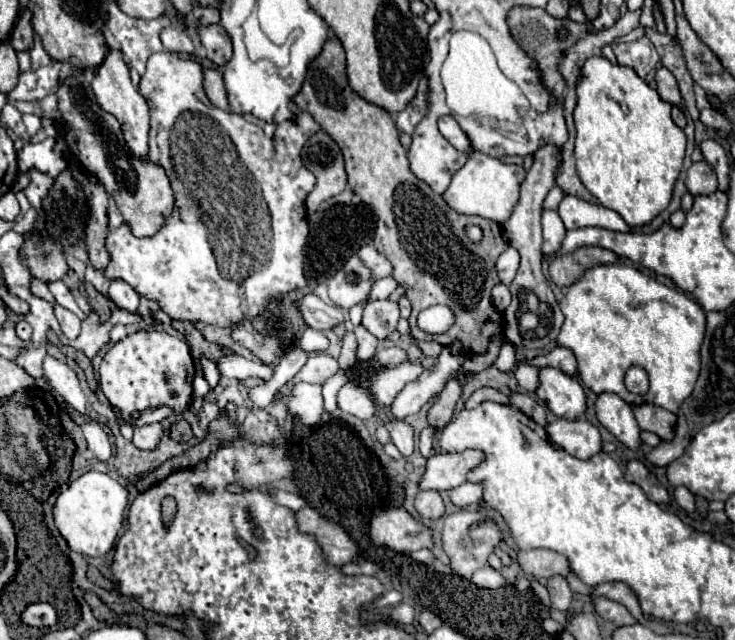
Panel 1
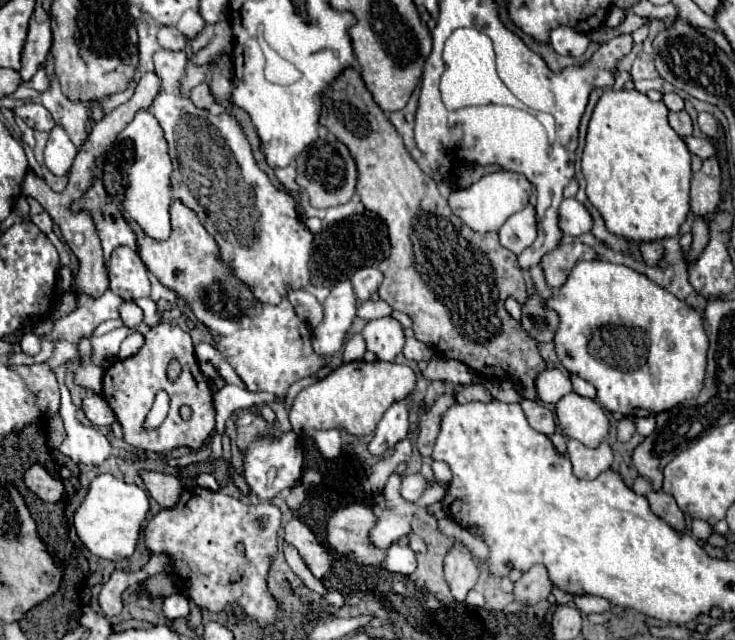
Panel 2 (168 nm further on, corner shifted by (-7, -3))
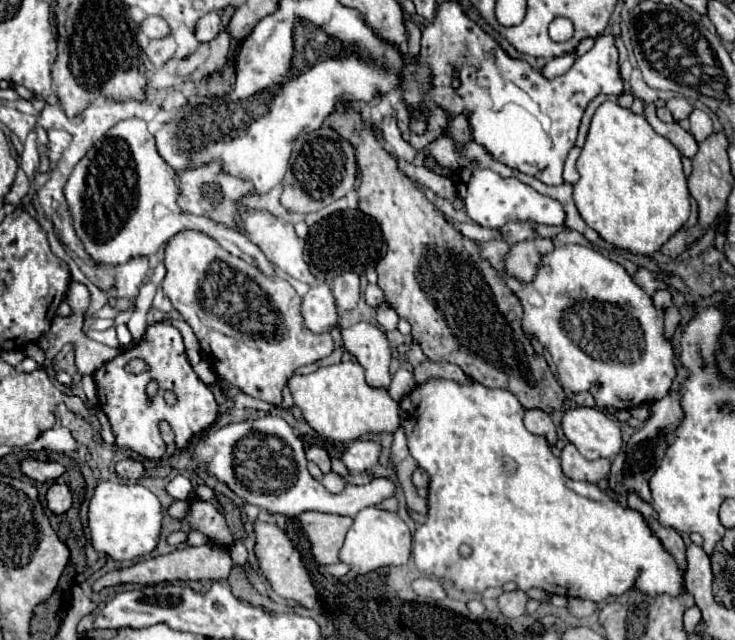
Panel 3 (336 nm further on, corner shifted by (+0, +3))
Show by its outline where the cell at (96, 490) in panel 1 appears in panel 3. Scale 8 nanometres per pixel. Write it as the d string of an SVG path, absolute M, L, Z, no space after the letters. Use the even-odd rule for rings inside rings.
M101 481L89 503L87 517L93 547L119 561L133 561L151 553L161 537L163 507L159 499L143 485Z

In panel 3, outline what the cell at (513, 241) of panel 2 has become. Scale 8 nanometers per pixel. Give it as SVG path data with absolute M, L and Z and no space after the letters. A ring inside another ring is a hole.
M449 219L455 227L455 231L459 231L461 235L473 239L473 241L487 241L487 239L501 239L501 235L495 231L495 229L485 229L477 223L473 223L471 219L463 219L463 221L457 221L457 219Z

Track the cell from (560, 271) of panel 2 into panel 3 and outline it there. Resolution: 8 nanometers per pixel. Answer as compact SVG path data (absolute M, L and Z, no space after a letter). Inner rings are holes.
M535 237L531 241L521 241L511 245L509 253L505 255L505 271L507 275L527 283L535 277L535 271L539 267L539 261L545 253L553 251L551 239Z

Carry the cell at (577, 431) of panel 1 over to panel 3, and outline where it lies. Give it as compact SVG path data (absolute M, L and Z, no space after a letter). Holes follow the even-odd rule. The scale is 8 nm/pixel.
M567 443L563 453L561 453L561 469L569 479L575 479L575 481L599 483L609 473L609 467L611 467L609 459L587 461L577 451L577 447L573 447L571 443Z

